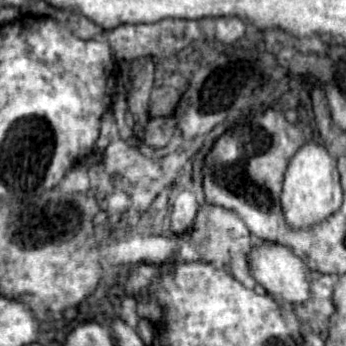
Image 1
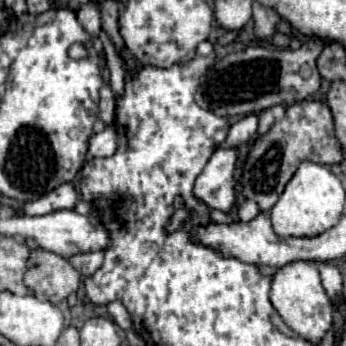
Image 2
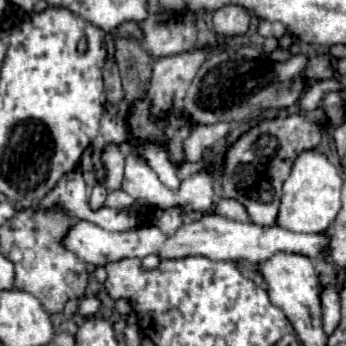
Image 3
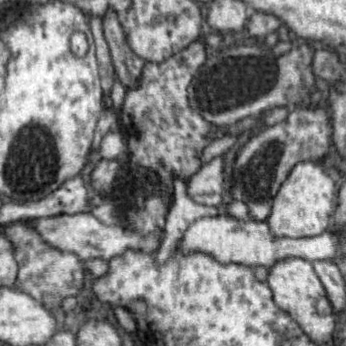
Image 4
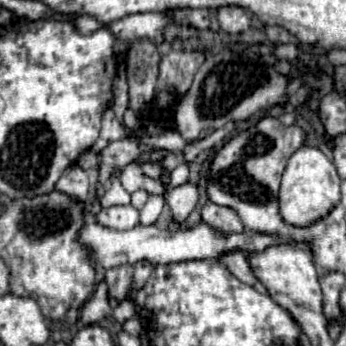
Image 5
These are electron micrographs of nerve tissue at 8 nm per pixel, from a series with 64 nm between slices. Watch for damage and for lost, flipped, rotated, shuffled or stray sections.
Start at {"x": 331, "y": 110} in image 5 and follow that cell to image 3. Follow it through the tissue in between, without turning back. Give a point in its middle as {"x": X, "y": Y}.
{"x": 333, "y": 103}

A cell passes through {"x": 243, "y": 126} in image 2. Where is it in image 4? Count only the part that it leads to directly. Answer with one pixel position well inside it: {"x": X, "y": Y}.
{"x": 217, "y": 149}

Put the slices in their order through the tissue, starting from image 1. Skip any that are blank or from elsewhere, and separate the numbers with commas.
1, 5, 3, 4, 2

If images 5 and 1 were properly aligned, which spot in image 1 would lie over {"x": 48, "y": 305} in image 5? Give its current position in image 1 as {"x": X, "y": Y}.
{"x": 41, "y": 305}

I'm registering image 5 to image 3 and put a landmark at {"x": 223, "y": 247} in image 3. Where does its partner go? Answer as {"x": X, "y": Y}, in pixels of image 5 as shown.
{"x": 218, "y": 248}

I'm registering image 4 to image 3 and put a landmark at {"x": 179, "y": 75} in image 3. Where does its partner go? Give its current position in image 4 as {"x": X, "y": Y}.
{"x": 174, "y": 74}

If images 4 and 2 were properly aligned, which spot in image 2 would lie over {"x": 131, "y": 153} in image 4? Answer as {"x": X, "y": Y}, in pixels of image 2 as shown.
{"x": 128, "y": 157}

